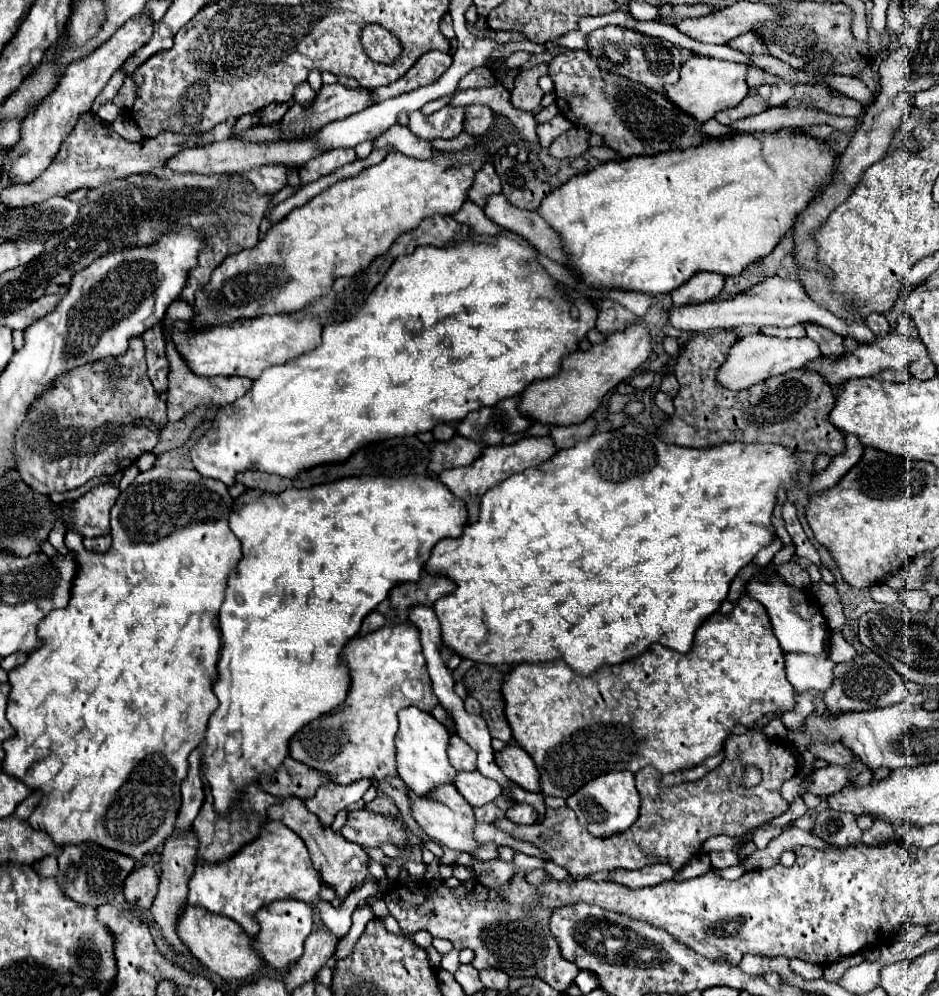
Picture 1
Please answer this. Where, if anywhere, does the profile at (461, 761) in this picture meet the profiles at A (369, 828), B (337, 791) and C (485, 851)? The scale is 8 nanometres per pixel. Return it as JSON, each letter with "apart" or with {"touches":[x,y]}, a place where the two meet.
{"A":"apart","B":"apart","C":"apart"}

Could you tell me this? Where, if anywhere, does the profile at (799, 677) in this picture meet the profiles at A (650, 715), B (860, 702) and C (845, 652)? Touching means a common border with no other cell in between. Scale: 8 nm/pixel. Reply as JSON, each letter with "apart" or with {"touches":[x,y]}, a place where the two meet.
{"A":{"touches":[787,676]},"B":{"touches":[828,689]},"C":{"touches":[830,659]}}

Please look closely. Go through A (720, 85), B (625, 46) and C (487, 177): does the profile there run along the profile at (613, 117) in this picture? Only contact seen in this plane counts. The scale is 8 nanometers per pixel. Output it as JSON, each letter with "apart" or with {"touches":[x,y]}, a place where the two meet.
{"A":{"touches":[682,109]},"B":{"touches":[621,75]},"C":"apart"}

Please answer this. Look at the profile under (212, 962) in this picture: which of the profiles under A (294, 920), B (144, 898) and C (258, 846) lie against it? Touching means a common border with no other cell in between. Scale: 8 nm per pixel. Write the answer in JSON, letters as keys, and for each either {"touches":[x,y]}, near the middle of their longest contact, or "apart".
{"A":{"touches":[259,952]},"B":"apart","C":{"touches":[224,916]}}

